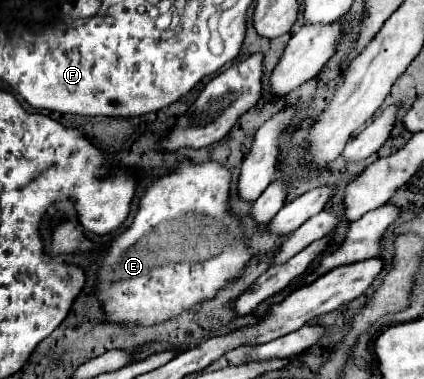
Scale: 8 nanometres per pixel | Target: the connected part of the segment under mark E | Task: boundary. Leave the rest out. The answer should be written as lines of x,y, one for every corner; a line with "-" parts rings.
181,161
173,175
163,177
147,187
131,227
109,243
101,261
97,295
103,299
109,321
131,321
139,325
161,323
211,299
223,285
241,275
243,265
253,253
243,241
239,221
233,219
225,209
227,199
229,171
215,161
203,165

